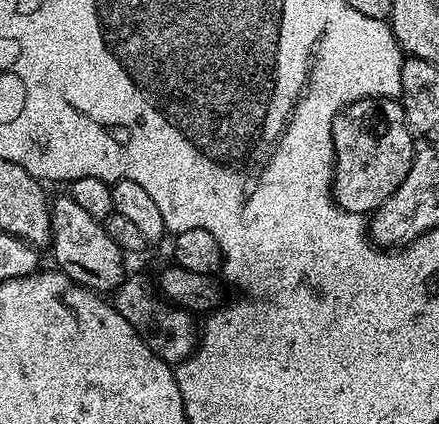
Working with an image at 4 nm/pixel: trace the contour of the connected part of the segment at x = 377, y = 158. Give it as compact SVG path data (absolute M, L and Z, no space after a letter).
M365 98L344 107L332 124L332 144L334 201L353 214L373 214L396 188L400 188L412 168L414 141L398 98Z

